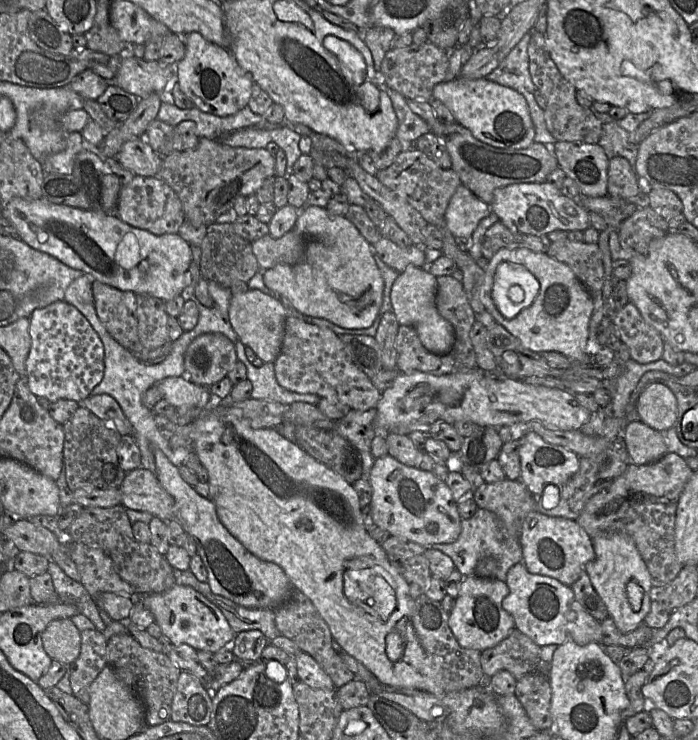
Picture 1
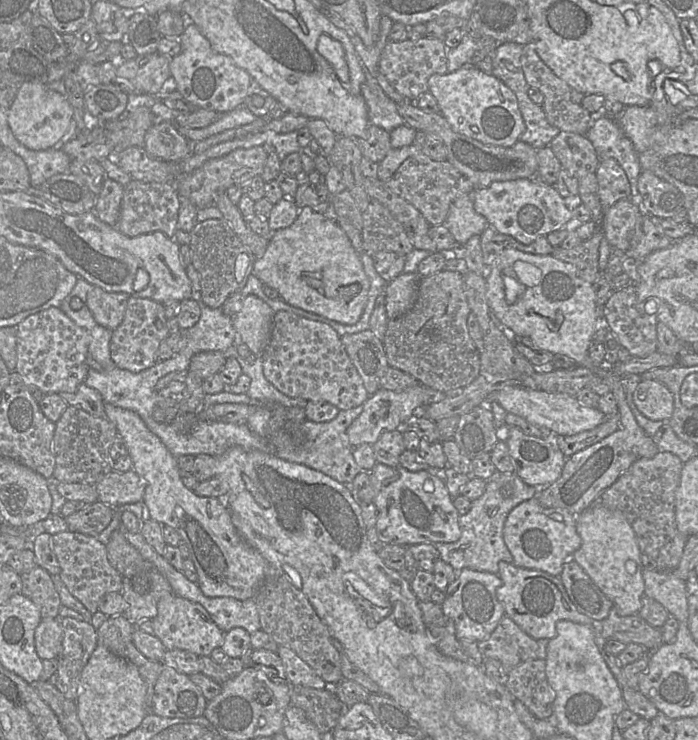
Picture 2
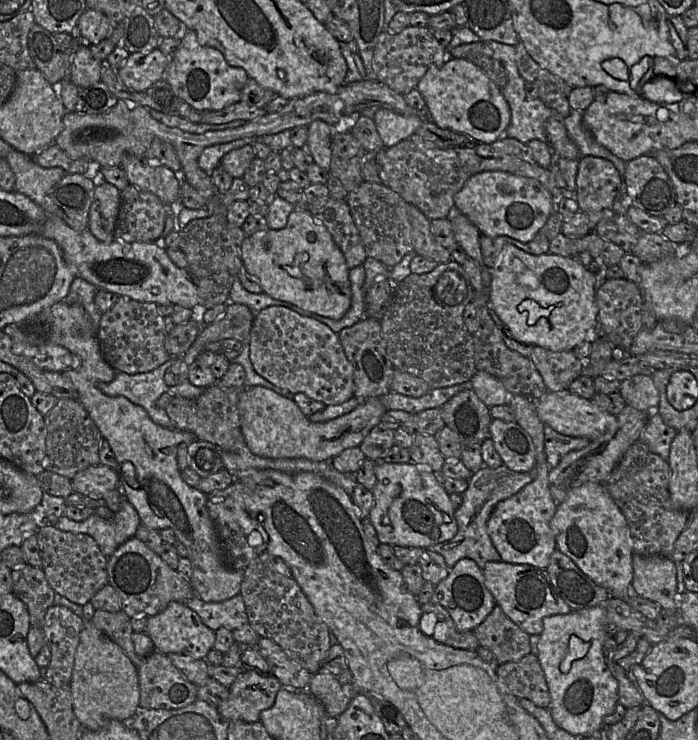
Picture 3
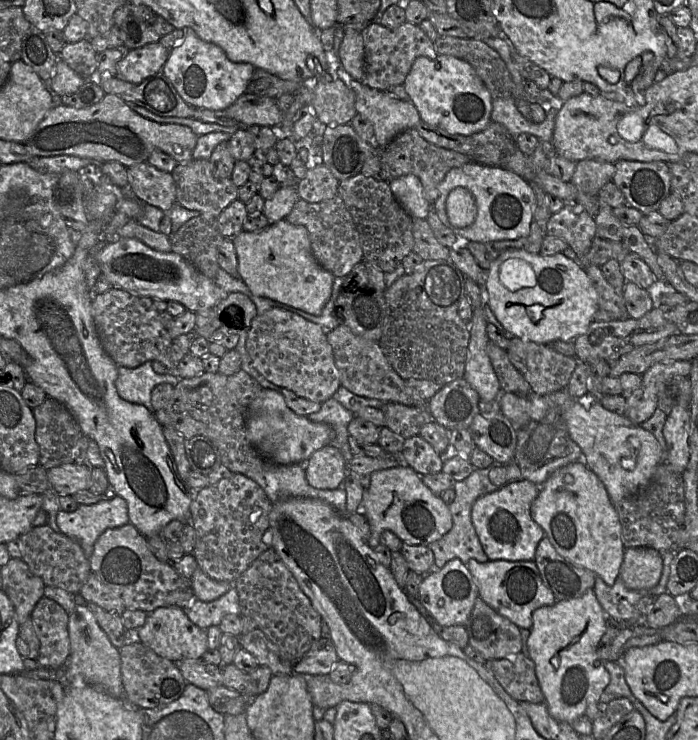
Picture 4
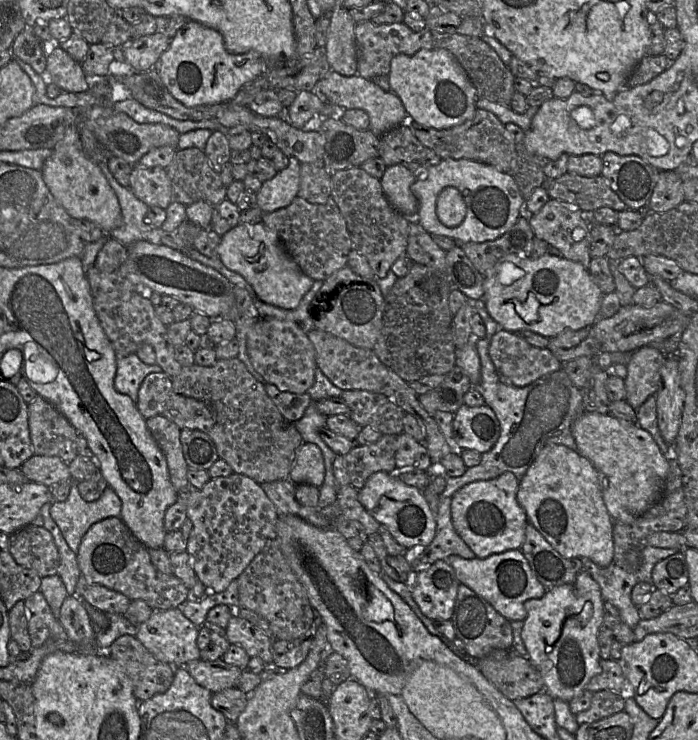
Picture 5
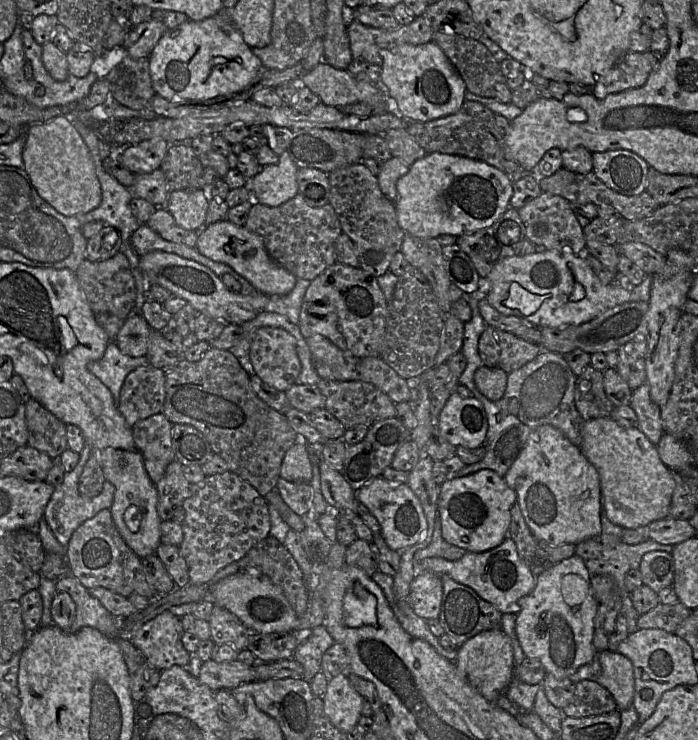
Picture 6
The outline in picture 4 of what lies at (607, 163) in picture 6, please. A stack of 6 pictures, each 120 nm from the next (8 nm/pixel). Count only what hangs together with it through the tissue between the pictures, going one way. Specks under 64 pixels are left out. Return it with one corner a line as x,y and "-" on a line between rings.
620,160
614,165
612,182
622,192
627,204
643,214
657,211
661,202
671,192
669,165
663,161

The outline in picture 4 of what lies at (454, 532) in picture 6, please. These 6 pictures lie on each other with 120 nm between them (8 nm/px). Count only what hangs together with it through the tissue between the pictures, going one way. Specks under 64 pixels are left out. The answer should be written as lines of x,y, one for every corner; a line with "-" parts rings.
519,480
474,502
471,520
489,560
534,561
536,548
546,536
531,516
531,505
539,491
540,485
528,480

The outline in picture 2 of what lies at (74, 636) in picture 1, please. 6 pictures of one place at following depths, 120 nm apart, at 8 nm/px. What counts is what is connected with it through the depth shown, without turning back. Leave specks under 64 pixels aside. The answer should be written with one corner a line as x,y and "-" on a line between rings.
58,618
42,619
34,633
35,649
42,659
57,659
62,652
63,629

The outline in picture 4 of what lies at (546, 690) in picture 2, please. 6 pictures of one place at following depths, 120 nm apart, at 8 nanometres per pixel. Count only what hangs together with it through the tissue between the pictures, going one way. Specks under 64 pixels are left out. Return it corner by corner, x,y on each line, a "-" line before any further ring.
522,653
503,659
487,660
484,666
503,689
518,702
543,703
534,662

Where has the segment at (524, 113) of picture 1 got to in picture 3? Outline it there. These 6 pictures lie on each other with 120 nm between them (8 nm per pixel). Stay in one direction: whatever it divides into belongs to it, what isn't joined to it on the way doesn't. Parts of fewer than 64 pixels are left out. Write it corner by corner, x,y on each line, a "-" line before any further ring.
447,50
444,64
430,65
416,89
425,100
430,121
440,128
467,135
478,143
492,143
502,138
510,123
509,105
496,84
473,63
449,57

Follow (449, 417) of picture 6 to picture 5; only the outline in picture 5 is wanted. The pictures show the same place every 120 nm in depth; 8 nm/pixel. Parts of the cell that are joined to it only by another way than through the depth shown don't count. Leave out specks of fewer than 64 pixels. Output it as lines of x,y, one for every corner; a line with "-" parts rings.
462,405
454,413
453,428
454,449
470,449
481,454
493,448
501,432
499,420
488,405

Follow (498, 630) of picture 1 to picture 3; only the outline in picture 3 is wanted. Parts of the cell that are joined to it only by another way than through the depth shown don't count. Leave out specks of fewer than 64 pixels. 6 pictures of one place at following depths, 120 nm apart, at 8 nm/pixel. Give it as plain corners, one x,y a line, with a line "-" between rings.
460,559
448,576
435,585
431,602
445,608
459,632
472,631
480,625
497,606
487,589
482,569
472,559

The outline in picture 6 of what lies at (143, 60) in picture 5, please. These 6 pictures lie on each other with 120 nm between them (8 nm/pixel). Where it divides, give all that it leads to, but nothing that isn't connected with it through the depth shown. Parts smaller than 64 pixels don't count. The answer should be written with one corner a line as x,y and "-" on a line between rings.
151,18
132,27
123,46
132,58
148,58
166,30
162,21

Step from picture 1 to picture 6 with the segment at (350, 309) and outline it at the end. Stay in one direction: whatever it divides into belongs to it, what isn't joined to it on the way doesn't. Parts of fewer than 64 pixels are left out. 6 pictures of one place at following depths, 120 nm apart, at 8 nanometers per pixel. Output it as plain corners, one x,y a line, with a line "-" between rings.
226,219
205,225
199,231
195,249
213,261
230,266
255,289
267,295
286,295
292,291
297,281
293,274
270,258
260,235

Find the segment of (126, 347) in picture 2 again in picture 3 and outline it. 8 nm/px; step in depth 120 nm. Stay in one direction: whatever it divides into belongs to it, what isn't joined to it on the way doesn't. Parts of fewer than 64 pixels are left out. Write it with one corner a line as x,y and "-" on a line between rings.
119,296
114,306
101,314
97,339
104,359
115,371
127,374
149,372
172,357
164,346
167,332
157,305

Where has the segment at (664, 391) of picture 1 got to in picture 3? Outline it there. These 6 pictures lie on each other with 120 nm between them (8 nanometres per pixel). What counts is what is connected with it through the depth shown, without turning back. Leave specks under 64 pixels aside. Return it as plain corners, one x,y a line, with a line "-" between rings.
637,374
621,381
620,394
630,405
647,413
657,409
660,396
652,377

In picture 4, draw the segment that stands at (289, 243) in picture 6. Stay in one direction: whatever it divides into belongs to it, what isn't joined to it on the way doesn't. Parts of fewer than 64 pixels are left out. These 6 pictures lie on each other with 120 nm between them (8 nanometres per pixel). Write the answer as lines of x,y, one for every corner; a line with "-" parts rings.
338,195
318,203
309,203
299,198
285,220
307,229
315,260
335,278
345,277
354,266
364,261
359,234
350,213

